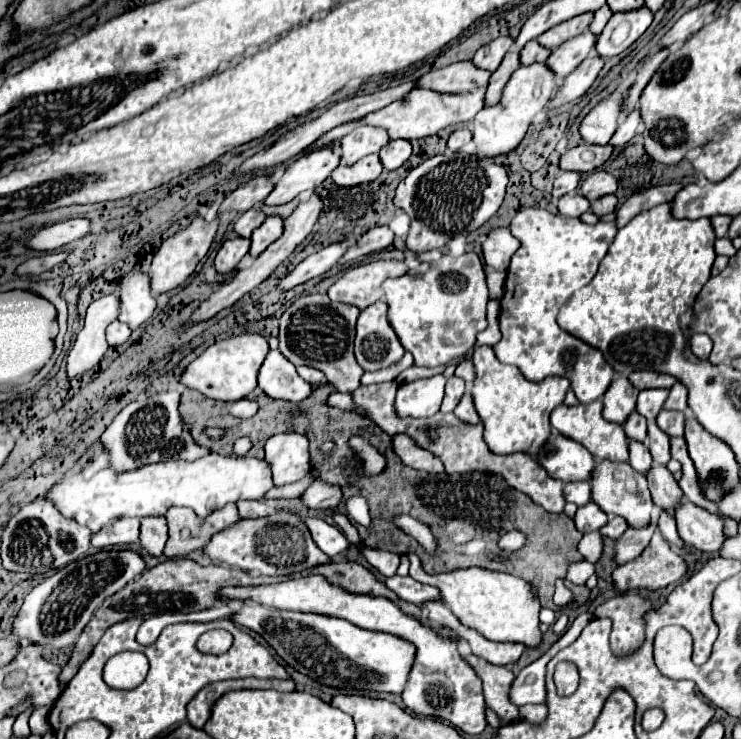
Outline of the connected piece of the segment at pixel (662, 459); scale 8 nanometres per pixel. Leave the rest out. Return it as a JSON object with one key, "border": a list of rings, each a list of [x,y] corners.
{"border":[[[648,423],[648,449],[656,465],[668,465],[670,457],[670,437],[656,425]]]}

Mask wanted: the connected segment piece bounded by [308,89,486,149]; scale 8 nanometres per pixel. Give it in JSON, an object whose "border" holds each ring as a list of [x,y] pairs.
{"border":[[[414,89],[408,95],[404,95],[398,101],[392,101],[390,105],[368,113],[362,119],[354,119],[348,123],[342,123],[330,131],[326,131],[322,137],[318,137],[308,149],[316,149],[316,147],[324,147],[330,145],[338,139],[342,139],[344,135],[348,135],[350,131],[354,131],[360,125],[372,125],[372,127],[382,127],[388,131],[390,139],[422,139],[422,137],[430,137],[436,135],[440,129],[448,127],[448,125],[456,125],[456,123],[468,123],[474,119],[474,115],[484,107],[484,91],[486,89],[474,89],[470,93],[464,95],[446,95],[446,93],[436,93],[436,91],[426,91],[426,89]]]}

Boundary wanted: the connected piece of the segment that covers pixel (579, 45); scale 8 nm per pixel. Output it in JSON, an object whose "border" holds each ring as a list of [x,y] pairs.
{"border":[[[586,31],[578,37],[562,43],[558,49],[554,49],[550,53],[550,57],[546,59],[546,67],[554,73],[558,83],[562,81],[562,77],[572,73],[588,57],[588,53],[594,47],[594,41],[596,41],[596,37],[590,31]]]}

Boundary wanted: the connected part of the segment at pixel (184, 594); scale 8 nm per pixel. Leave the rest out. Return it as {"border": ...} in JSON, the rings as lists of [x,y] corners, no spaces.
{"border":[[[168,559],[148,571],[144,571],[142,575],[138,575],[134,581],[126,583],[124,589],[116,591],[114,595],[106,597],[106,601],[94,611],[92,621],[86,625],[86,629],[82,631],[68,665],[63,667],[60,674],[60,683],[65,687],[67,683],[74,677],[74,673],[78,671],[78,667],[82,665],[82,661],[88,659],[88,655],[92,653],[92,649],[96,647],[96,643],[100,641],[100,637],[104,635],[104,631],[120,621],[126,619],[148,619],[152,615],[162,615],[162,613],[192,613],[192,611],[202,611],[206,607],[218,605],[222,603],[218,597],[218,589],[226,587],[226,585],[268,585],[274,583],[274,577],[266,577],[266,575],[258,575],[258,577],[250,577],[240,569],[228,569],[228,567],[220,567],[220,565],[208,565],[208,567],[200,567],[196,561],[192,559]]]}

